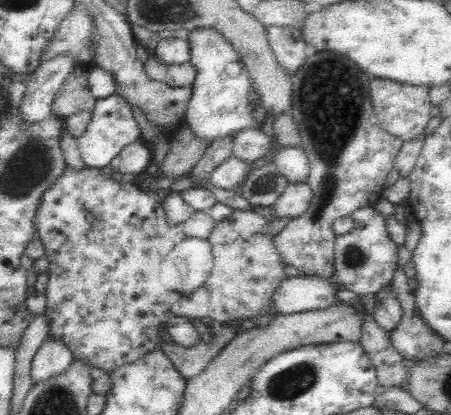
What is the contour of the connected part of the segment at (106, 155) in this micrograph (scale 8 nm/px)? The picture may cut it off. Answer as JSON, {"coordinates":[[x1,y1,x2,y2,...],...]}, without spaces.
{"coordinates":[[113,92,103,98,93,99,89,109,90,119,87,128,77,139,80,157,85,165,103,169,111,165,127,145,144,142,132,106,125,97]]}

